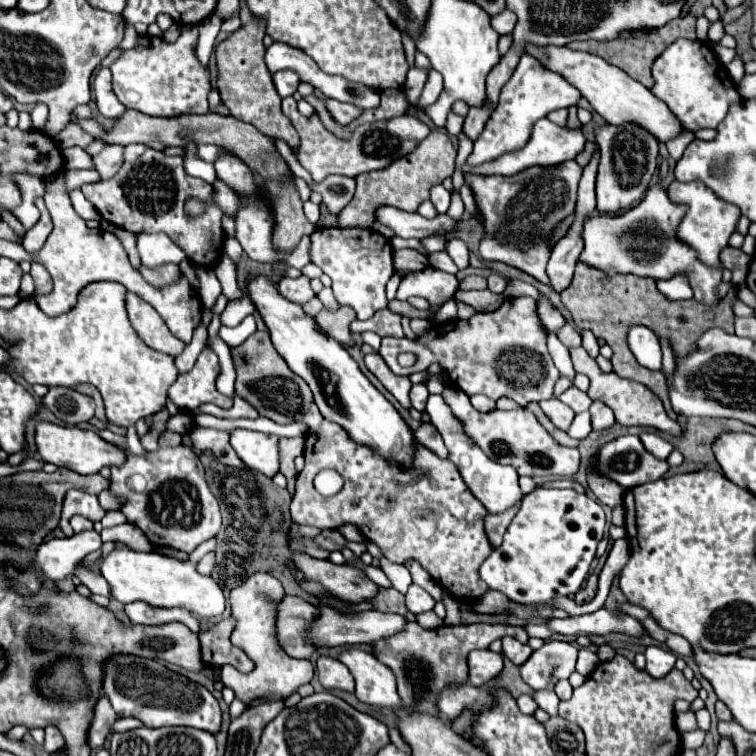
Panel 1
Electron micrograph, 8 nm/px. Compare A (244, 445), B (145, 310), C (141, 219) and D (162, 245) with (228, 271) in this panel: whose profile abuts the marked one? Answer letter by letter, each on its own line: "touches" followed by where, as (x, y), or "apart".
A: apart
B: apart
C: touches (217, 259)
D: apart

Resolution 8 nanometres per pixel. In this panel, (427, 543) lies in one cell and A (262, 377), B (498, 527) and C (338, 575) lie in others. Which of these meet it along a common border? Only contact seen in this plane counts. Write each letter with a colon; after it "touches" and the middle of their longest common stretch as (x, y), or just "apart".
A: touches (306, 411)
B: touches (485, 532)
C: apart

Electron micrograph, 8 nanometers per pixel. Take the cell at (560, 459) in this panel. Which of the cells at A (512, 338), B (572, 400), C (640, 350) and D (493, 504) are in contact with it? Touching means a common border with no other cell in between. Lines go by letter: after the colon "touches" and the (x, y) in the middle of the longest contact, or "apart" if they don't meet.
A: touches (453, 384)
B: apart
C: apart
D: touches (473, 440)

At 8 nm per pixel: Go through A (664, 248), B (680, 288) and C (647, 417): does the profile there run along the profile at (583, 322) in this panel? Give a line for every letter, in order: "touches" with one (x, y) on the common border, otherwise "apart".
A: touches (617, 272)
B: touches (669, 298)
C: touches (642, 384)

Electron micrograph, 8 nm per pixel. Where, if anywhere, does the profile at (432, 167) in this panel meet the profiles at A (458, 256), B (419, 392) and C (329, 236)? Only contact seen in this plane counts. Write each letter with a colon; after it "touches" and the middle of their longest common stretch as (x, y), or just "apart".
A: apart
B: apart
C: touches (353, 227)

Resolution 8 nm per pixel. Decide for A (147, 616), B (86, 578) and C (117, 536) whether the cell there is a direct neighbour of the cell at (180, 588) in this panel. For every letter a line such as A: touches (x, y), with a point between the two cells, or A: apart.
A: touches (167, 607)
B: touches (106, 580)
C: touches (134, 549)

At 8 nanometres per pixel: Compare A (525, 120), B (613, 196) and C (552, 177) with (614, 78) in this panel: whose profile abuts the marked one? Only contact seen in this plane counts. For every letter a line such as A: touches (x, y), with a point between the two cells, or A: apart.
A: touches (556, 72)
B: touches (639, 127)
C: apart

